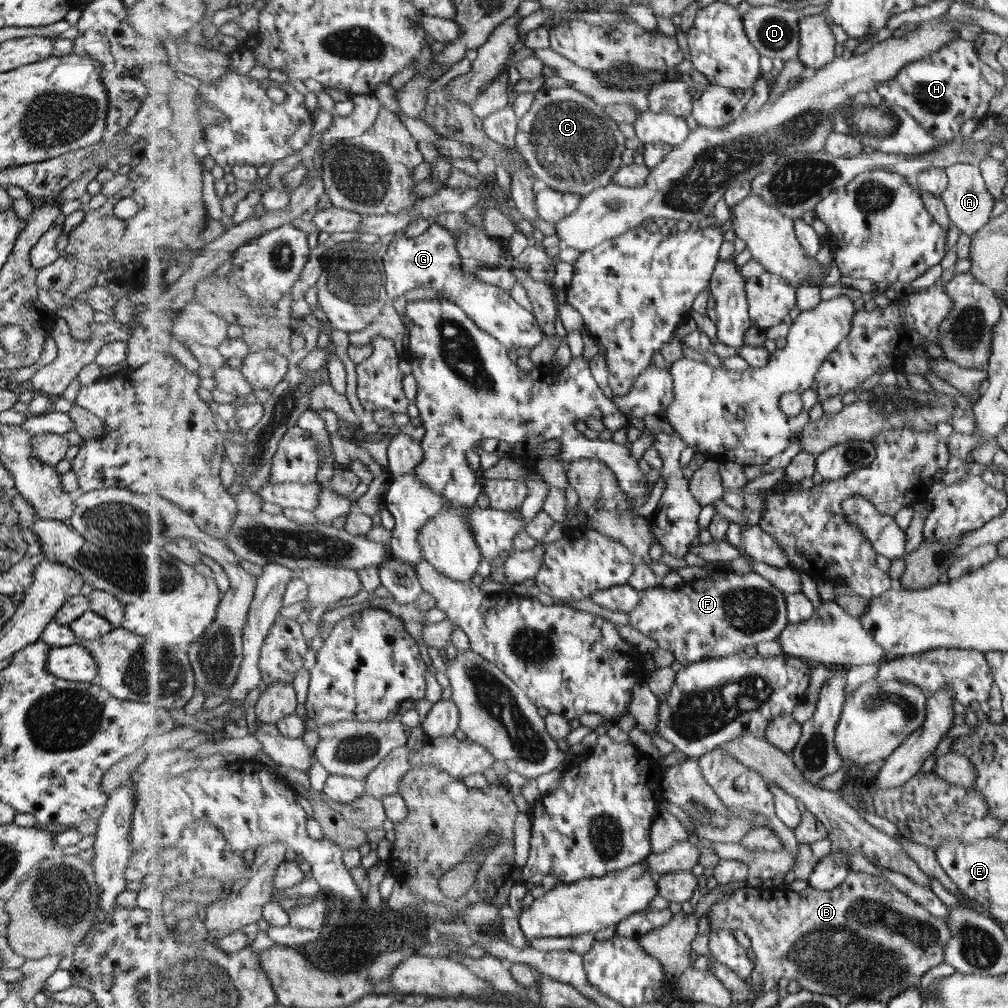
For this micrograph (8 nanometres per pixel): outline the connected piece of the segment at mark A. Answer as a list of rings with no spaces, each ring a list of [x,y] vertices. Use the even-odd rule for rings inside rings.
[[[954,164],[946,170],[949,184],[942,194],[943,202],[946,204],[953,224],[959,228],[959,231],[971,237],[992,219],[993,195],[988,191],[979,164]]]

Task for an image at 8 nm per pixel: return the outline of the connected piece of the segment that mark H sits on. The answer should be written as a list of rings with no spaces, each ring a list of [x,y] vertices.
[[[955,37],[944,44],[937,52],[922,58],[916,64],[905,66],[899,76],[895,76],[895,78],[877,86],[876,92],[881,93],[881,96],[885,97],[890,106],[900,106],[909,114],[912,114],[917,122],[937,134],[939,138],[953,141],[959,136],[961,126],[966,120],[970,118],[978,120],[987,114],[991,99],[999,92],[1001,84],[1003,84],[1003,76],[999,72],[995,72],[989,64],[981,62],[981,58],[977,54],[977,48],[975,48],[975,42]]]

